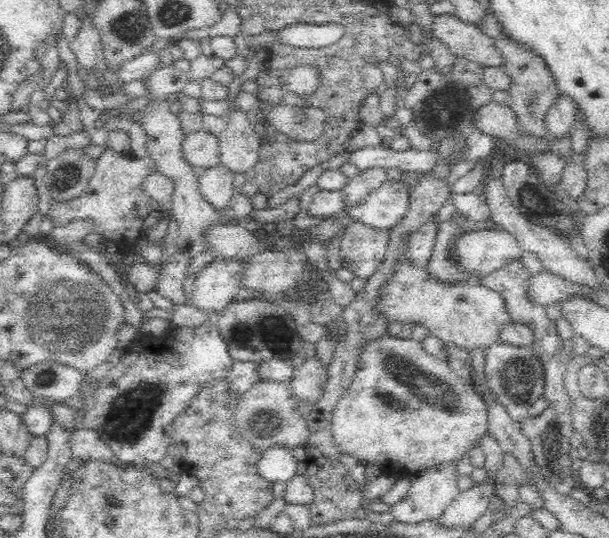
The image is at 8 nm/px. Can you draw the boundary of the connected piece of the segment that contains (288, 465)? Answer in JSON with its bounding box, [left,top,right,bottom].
[257,445,297,485]

